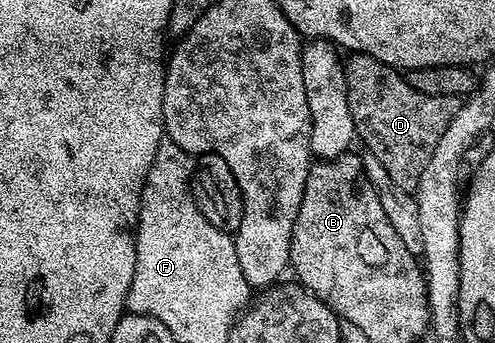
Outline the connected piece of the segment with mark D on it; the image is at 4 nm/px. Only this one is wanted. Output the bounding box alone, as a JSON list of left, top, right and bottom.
[342,52,460,194]

